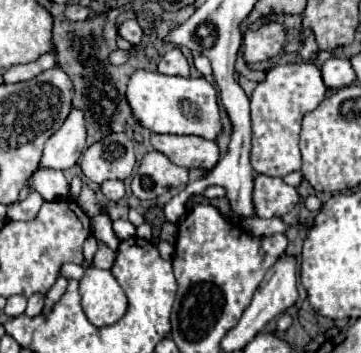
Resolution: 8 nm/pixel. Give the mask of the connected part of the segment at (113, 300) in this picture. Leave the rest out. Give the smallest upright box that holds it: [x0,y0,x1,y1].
[79,267,127,325]

